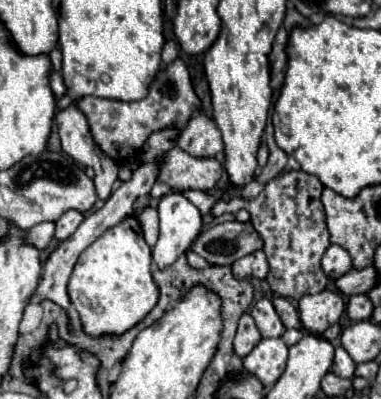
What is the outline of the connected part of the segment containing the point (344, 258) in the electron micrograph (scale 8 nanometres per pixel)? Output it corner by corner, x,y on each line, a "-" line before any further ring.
331,245
325,251
321,265
323,265
325,275
331,277
331,279
339,279
341,275
345,275
345,271
351,271
353,269
351,259
349,259
349,253
343,247
337,247
337,245

